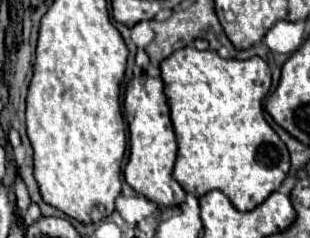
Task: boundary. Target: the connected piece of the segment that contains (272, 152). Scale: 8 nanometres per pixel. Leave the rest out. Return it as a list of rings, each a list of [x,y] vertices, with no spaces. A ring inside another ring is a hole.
[[[183,47],[161,63],[161,79],[165,83],[165,95],[169,99],[171,121],[179,145],[173,177],[187,193],[203,197],[217,189],[229,197],[235,209],[253,211],[281,187],[289,173],[289,151],[263,117],[263,99],[271,87],[271,71],[261,57],[245,61],[221,59],[215,51]]]

